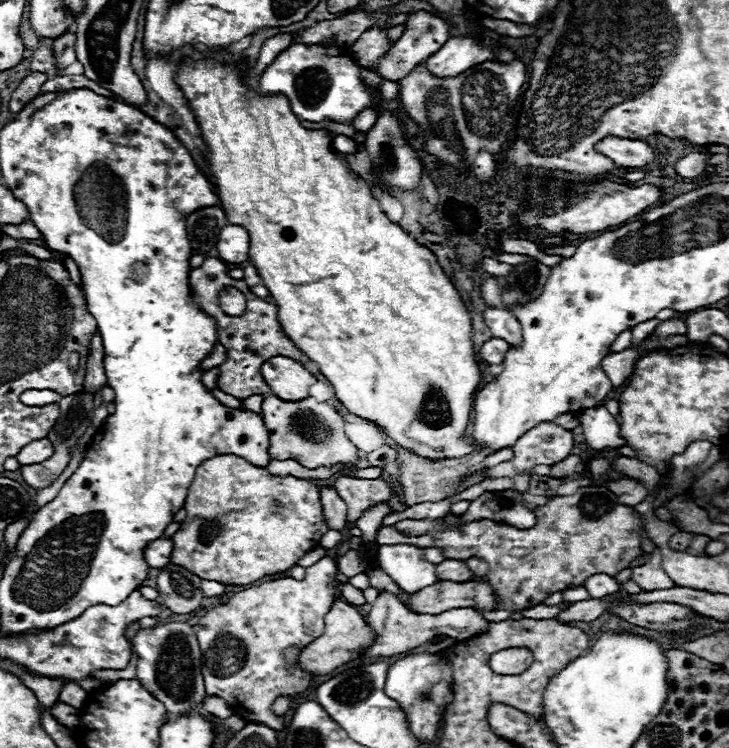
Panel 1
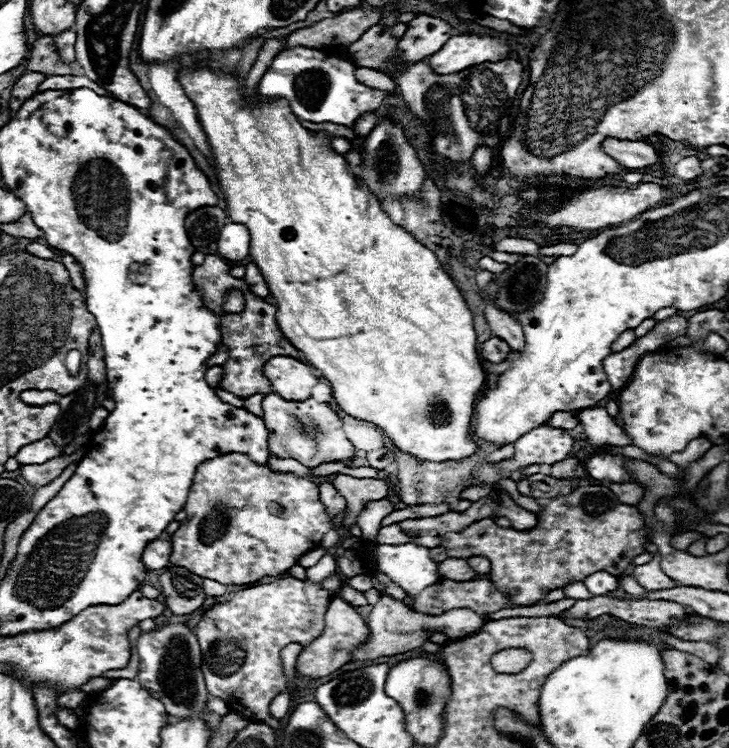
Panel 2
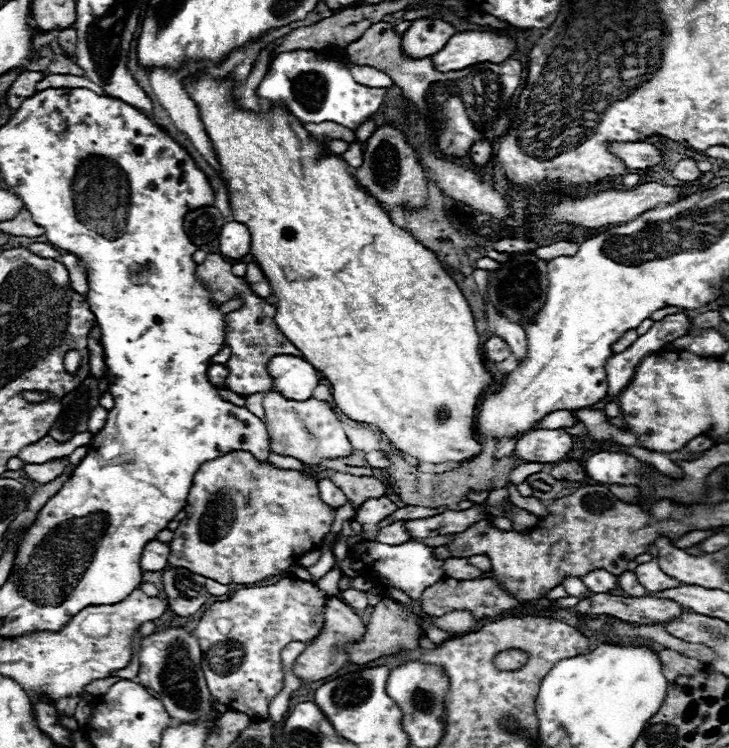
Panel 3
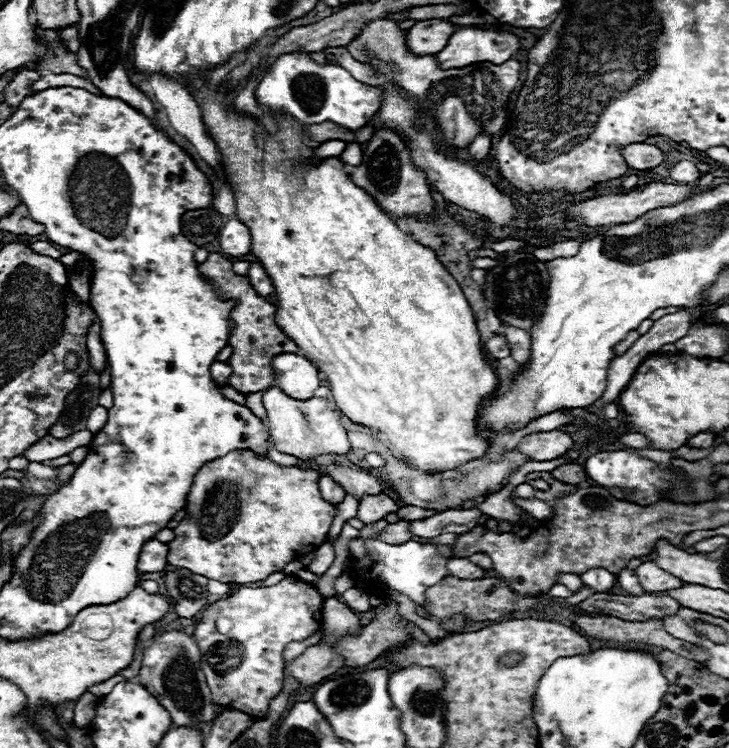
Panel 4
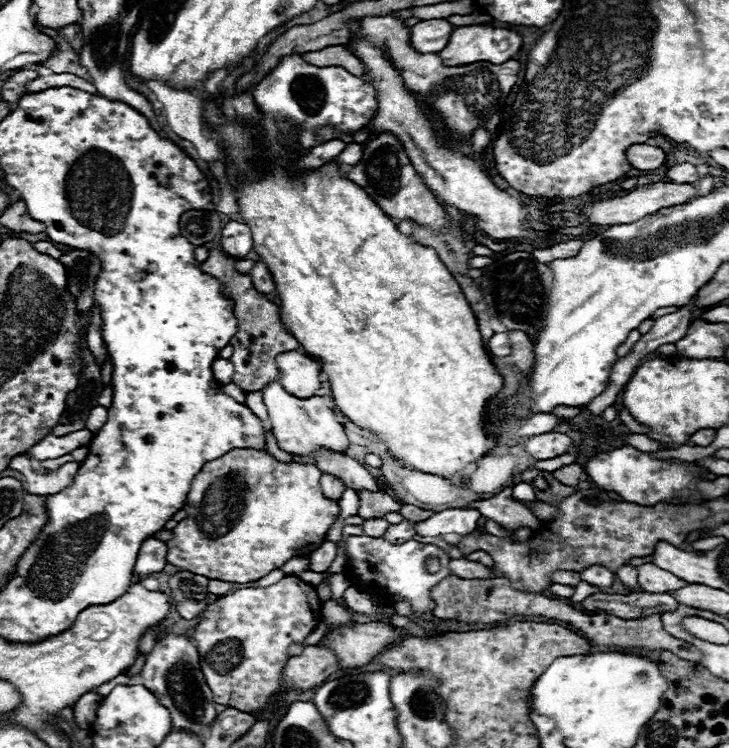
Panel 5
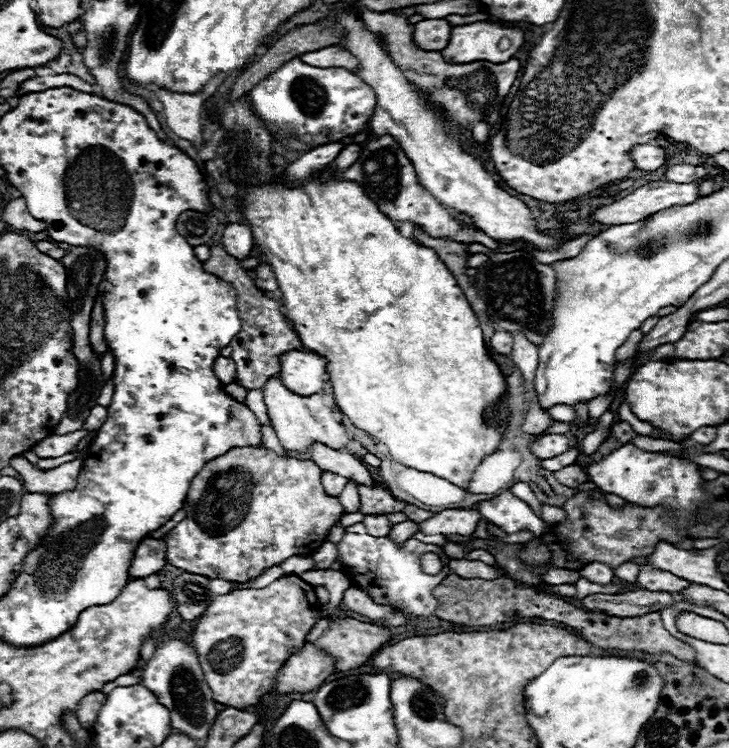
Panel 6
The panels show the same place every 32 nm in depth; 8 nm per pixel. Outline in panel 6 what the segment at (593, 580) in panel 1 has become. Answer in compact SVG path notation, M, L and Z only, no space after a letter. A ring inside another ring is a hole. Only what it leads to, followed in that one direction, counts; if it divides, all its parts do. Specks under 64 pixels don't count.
M590 562L580 570L580 576L598 584L610 584L614 578L614 570L602 562Z

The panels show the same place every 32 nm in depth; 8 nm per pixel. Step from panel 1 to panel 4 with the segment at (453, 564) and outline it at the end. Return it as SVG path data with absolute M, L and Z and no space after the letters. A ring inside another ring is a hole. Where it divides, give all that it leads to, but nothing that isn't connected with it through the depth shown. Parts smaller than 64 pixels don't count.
M450 558L448 560L448 572L450 576L458 576L462 580L474 580L474 578L488 578L490 572L480 568L478 564L472 564L468 558Z

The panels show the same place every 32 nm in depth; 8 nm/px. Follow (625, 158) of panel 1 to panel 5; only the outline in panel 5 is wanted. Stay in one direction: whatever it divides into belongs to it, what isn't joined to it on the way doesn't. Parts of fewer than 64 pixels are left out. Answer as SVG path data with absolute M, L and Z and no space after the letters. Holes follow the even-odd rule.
M634 144L628 148L626 152L630 164L638 170L656 170L664 164L664 150L656 148L656 146L648 146L648 144Z

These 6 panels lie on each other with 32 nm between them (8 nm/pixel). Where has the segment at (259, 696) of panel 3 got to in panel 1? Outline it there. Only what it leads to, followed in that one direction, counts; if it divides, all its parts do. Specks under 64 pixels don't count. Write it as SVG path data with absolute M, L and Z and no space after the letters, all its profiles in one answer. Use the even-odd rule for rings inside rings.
M324 556L320 562L306 568L304 580L286 576L264 582L236 592L230 602L208 610L194 628L202 648L202 676L206 692L226 700L232 712L248 722L282 730L284 718L272 712L272 702L282 694L294 696L306 690L312 678L302 672L298 664L294 664L290 672L286 670L284 648L294 644L302 650L306 644L322 636L324 616L332 602L340 596L336 588L328 586L330 580L336 578L336 572L336 560L332 556Z

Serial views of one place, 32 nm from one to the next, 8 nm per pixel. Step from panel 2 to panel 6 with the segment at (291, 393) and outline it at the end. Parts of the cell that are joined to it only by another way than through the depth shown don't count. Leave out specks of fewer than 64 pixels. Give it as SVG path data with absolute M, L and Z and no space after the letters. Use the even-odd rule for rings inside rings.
M292 350L280 356L282 382L300 396L310 396L322 390L326 380L326 358L308 350Z

